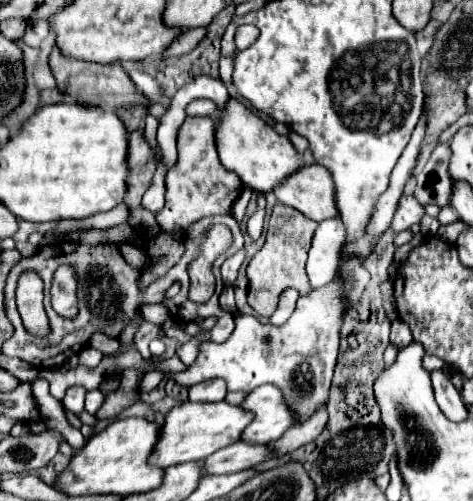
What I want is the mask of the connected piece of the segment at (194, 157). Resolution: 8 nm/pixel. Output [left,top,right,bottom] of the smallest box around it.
[157,116,243,234]

